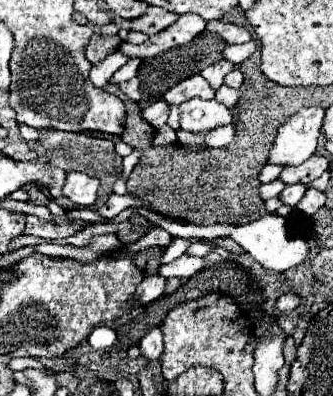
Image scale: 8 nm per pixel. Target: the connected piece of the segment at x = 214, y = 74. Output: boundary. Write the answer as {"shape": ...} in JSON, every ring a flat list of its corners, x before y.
{"shape":[[221,60,221,62,211,64,211,66,207,66,205,70,201,70,201,76,217,90,217,88,223,84,225,74,229,74,233,68,235,68,235,66,233,66,229,60]]}

